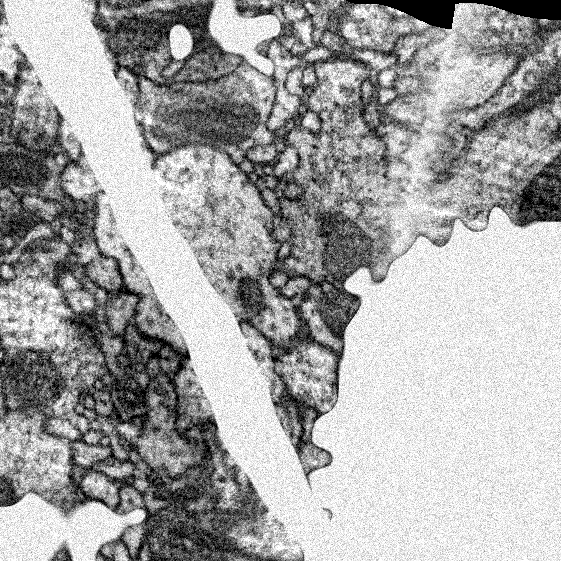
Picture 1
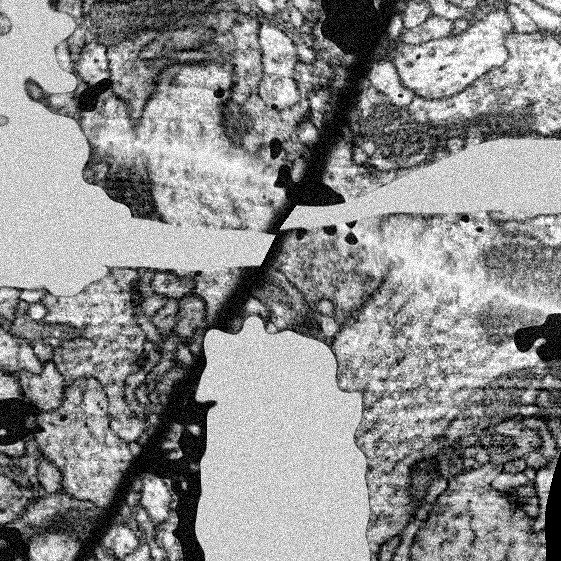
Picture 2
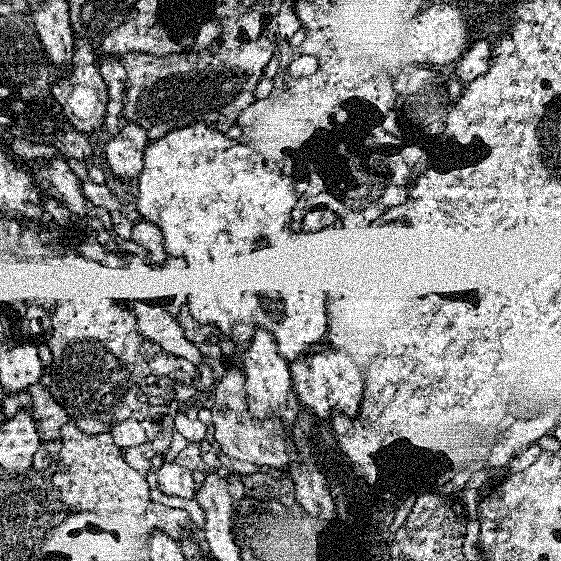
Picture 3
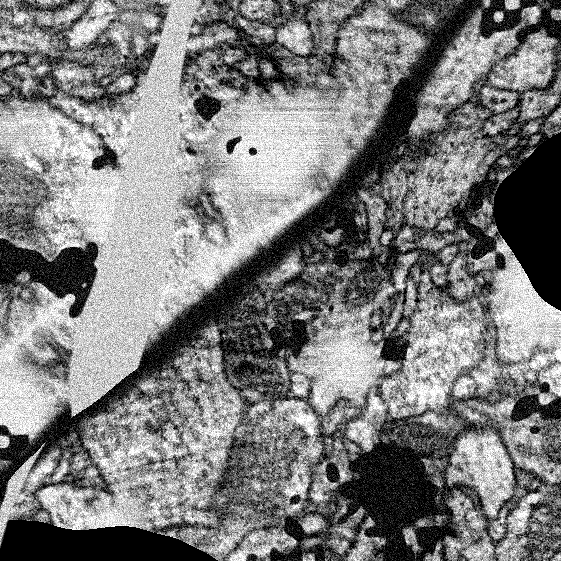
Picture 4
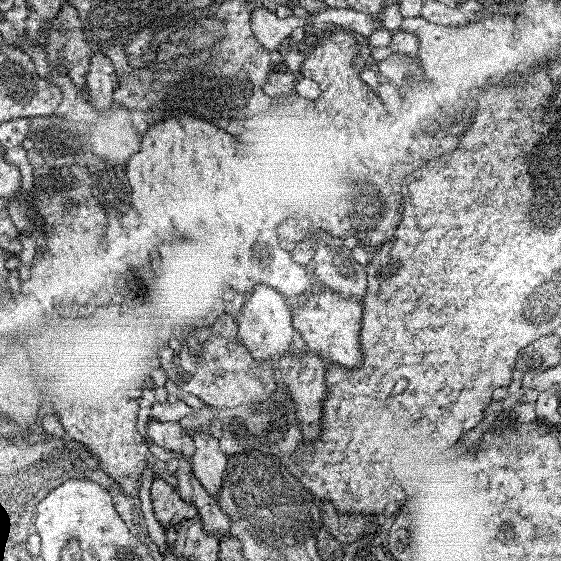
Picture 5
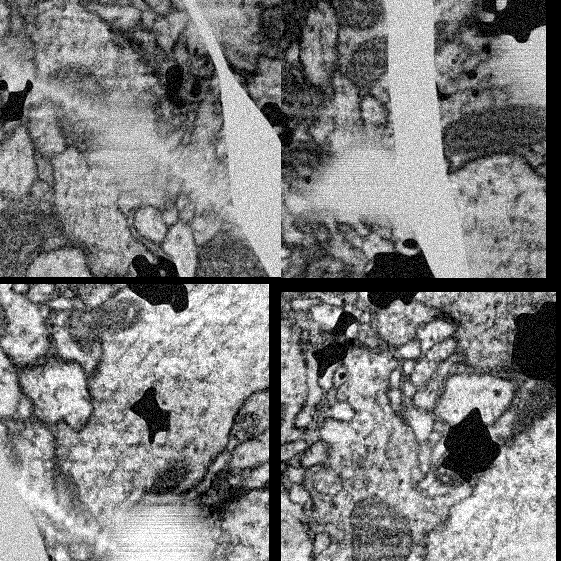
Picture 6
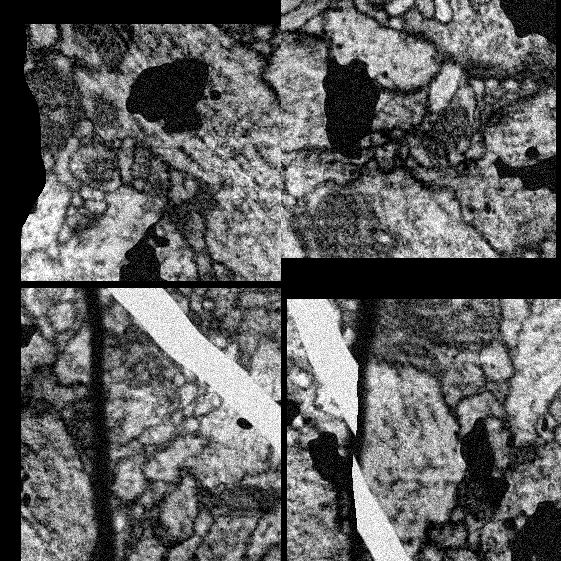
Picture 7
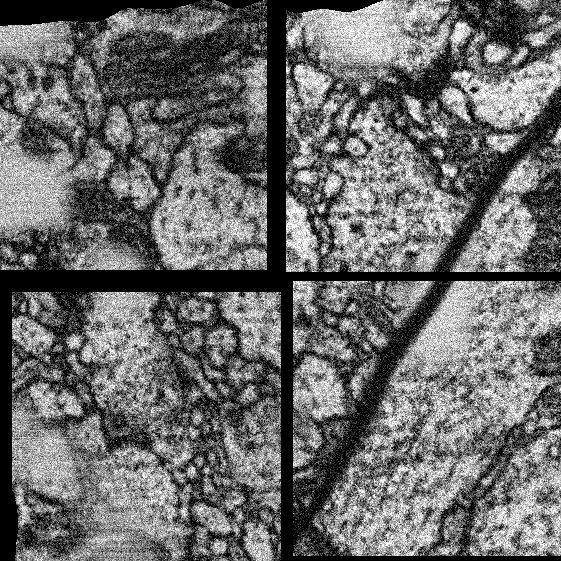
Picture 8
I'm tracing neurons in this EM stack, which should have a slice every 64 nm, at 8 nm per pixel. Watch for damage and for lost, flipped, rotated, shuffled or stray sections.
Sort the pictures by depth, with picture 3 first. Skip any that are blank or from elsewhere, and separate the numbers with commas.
3, 6, 1, 5, 8, 2, 7, 4

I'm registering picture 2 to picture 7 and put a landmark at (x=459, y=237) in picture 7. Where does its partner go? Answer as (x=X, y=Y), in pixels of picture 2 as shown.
(x=408, y=285)

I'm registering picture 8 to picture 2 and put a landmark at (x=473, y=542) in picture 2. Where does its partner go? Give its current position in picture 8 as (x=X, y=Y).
(x=538, y=506)

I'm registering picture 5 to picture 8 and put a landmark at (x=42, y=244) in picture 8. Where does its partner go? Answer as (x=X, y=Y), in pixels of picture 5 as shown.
(x=21, y=183)

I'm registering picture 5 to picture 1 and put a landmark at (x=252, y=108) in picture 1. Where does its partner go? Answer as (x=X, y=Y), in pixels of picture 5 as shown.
(x=242, y=81)

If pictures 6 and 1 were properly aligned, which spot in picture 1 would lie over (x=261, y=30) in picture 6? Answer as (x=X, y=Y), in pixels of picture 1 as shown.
(x=244, y=304)

